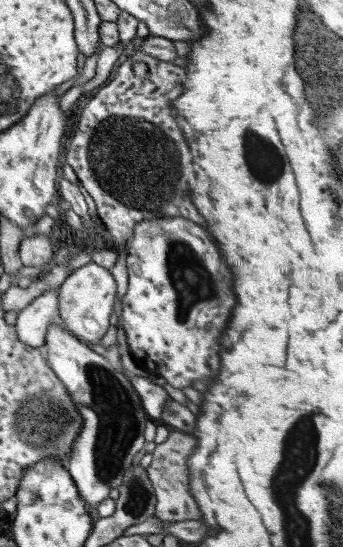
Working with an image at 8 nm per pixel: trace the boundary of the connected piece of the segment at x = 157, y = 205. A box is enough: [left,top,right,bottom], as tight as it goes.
[65,51,204,249]

